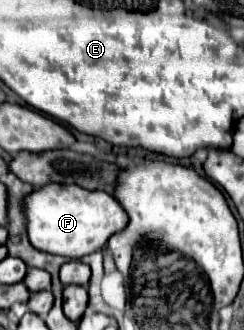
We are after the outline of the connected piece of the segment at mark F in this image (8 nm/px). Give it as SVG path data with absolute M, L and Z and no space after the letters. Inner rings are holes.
M46 184L36 188L24 202L28 216L28 236L34 248L80 260L92 252L100 252L108 238L128 224L128 214L120 202L102 190L84 190L76 184Z

